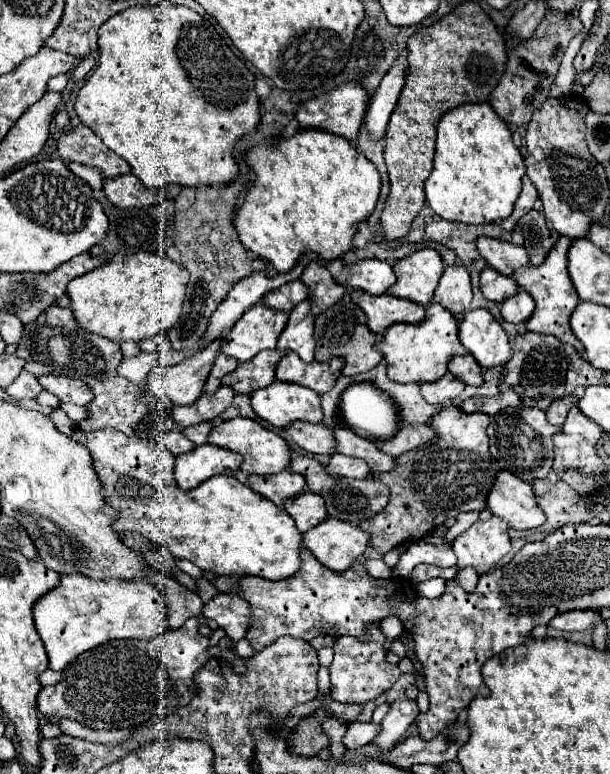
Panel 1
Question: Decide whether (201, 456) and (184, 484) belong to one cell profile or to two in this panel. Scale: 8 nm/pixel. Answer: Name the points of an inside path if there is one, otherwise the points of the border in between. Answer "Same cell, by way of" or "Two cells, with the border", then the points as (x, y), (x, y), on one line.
Same cell, by way of (181, 481)

